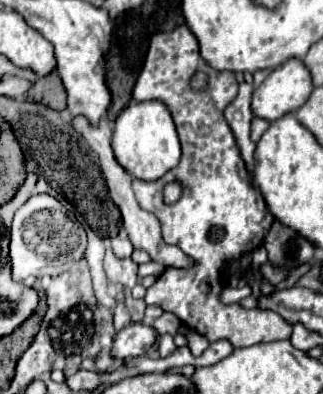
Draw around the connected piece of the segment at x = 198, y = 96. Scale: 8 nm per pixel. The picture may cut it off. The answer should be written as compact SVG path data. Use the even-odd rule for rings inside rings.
M187 25L153 35L145 65L133 89L133 99L159 99L169 107L177 125L183 155L175 169L155 181L133 179L133 191L139 205L161 221L165 243L181 247L197 261L191 269L167 267L147 289L145 303L175 313L189 329L201 333L211 343L227 339L233 347L249 347L265 341L289 339L293 327L275 311L243 309L239 303L223 305L220 301L229 261L255 251L265 241L275 221L261 191L253 185L253 177L249 175L235 137L223 117L223 111L235 99L237 89L239 83L231 71L215 71L203 63L199 43ZM197 71L203 71L209 77L207 87L201 91L191 87L191 77ZM167 181L181 181L185 187L183 197L175 205L163 203L163 185Z

